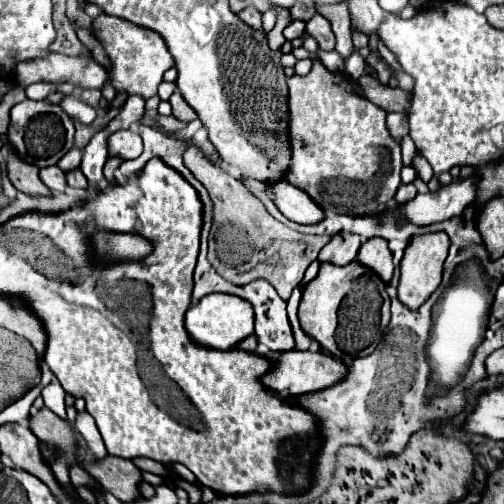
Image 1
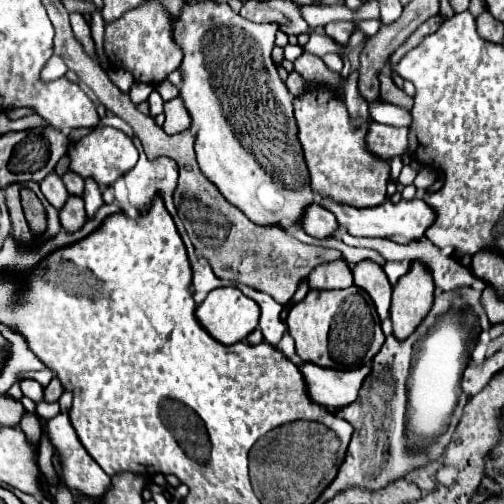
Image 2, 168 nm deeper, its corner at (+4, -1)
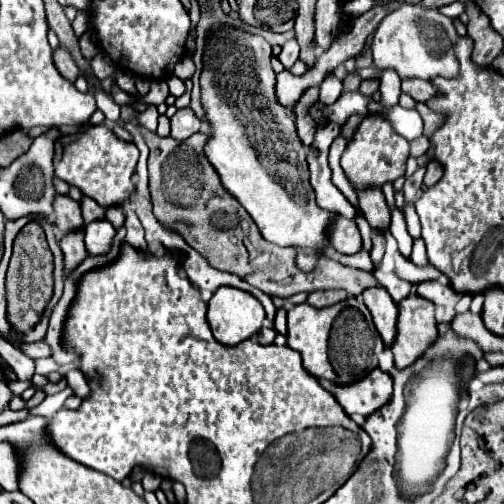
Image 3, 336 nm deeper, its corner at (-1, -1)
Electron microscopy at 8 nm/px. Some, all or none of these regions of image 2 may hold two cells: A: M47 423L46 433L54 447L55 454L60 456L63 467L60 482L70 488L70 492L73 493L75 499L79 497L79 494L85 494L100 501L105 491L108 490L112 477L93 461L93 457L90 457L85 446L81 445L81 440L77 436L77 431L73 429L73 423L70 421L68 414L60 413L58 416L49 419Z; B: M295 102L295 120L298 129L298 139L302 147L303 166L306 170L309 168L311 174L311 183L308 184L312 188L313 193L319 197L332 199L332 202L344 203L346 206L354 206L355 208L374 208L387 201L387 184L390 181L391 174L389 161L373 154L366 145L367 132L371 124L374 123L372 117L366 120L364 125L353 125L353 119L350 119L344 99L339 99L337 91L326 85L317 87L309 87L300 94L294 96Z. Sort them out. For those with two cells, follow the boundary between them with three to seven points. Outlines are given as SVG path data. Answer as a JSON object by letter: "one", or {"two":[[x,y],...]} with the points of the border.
{"A":"one","B":"one"}

